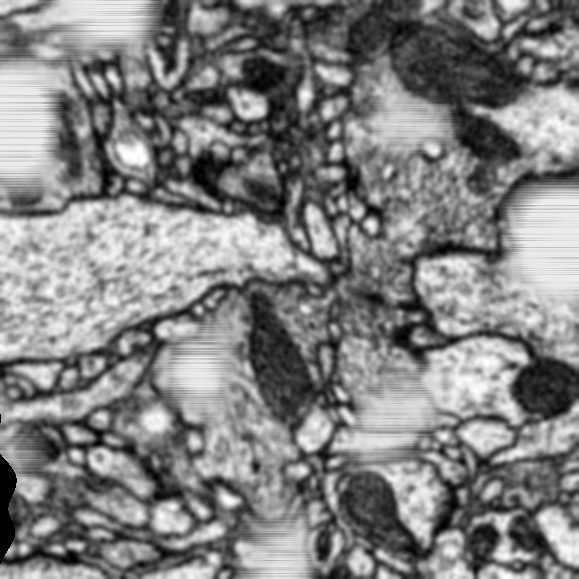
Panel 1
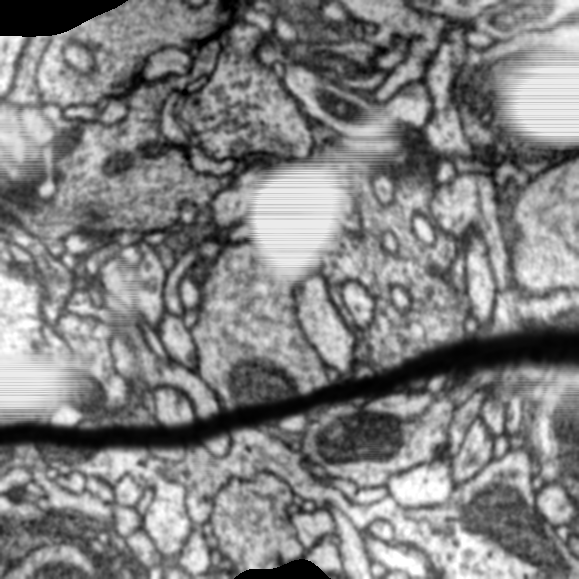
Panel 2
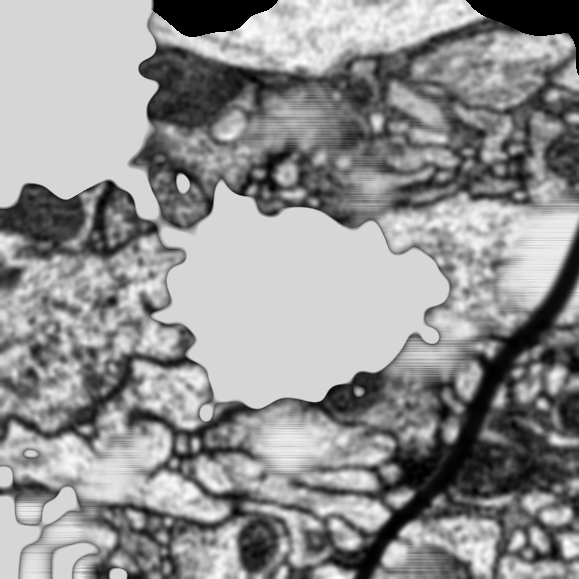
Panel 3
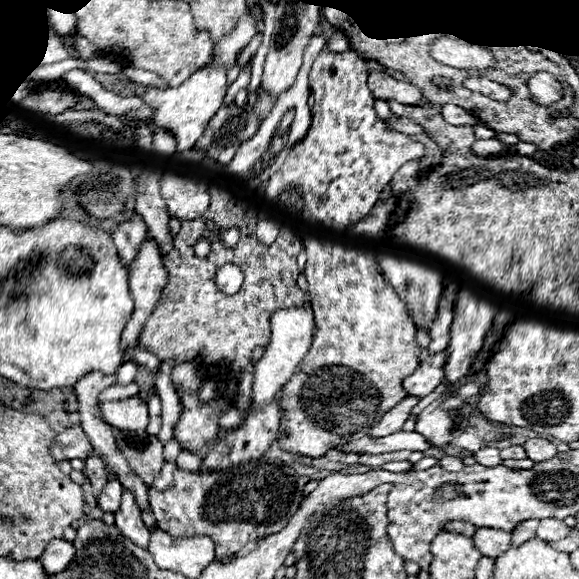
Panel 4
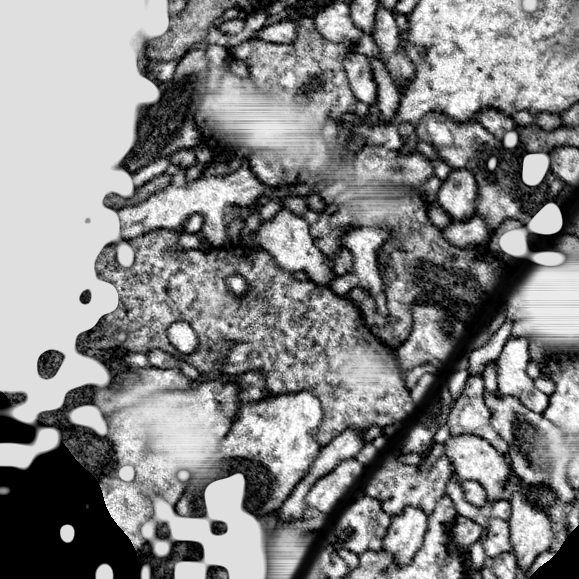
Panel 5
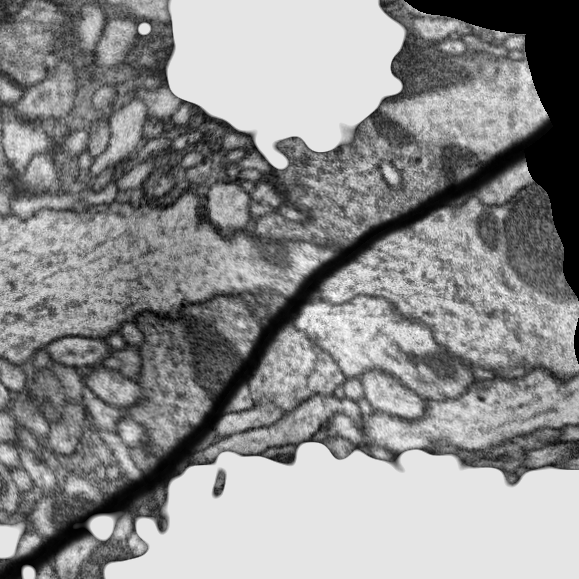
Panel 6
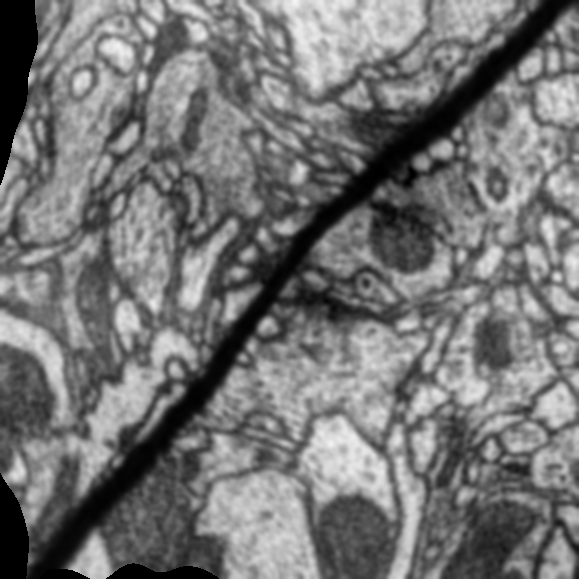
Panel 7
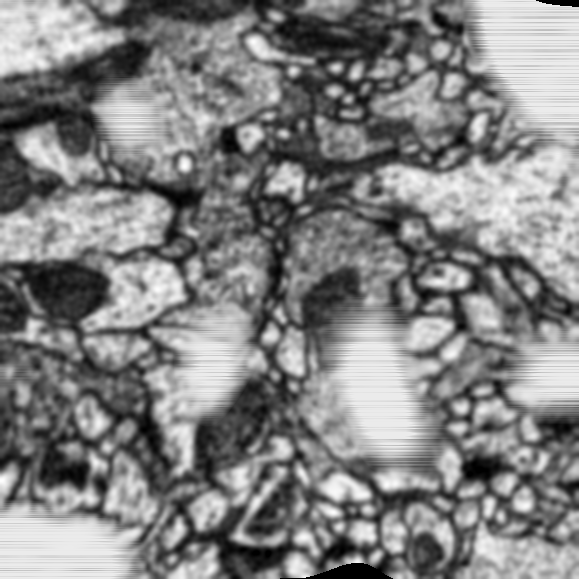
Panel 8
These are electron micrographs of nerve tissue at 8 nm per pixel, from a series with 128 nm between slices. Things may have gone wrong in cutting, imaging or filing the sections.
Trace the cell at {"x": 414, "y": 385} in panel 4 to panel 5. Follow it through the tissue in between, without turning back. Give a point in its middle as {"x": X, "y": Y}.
{"x": 457, "y": 197}

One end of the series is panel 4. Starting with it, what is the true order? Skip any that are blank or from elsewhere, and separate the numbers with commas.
4, 2, 7, 5, 8, 1, 6, 3

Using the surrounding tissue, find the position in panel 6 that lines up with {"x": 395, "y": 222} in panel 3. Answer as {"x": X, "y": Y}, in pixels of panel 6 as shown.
{"x": 128, "y": 207}

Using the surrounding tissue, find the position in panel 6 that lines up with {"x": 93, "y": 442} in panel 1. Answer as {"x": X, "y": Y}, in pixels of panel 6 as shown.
{"x": 44, "y": 473}

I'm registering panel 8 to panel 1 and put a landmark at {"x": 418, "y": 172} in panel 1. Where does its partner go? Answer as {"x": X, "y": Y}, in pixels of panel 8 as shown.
{"x": 194, "y": 97}

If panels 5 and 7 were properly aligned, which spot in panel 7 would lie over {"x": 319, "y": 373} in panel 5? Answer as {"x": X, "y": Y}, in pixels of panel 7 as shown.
{"x": 321, "y": 367}

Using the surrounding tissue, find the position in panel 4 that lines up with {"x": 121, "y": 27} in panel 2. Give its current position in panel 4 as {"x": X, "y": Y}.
{"x": 494, "y": 73}

